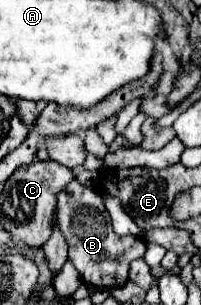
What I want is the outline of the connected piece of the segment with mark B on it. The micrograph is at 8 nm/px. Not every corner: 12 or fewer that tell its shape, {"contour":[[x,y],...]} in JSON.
{"contour":[[73,179],[57,195],[69,261],[99,289],[145,255],[117,237],[103,197]]}

